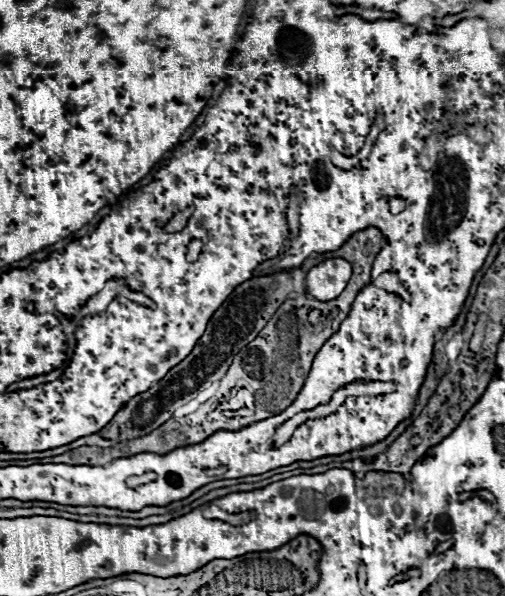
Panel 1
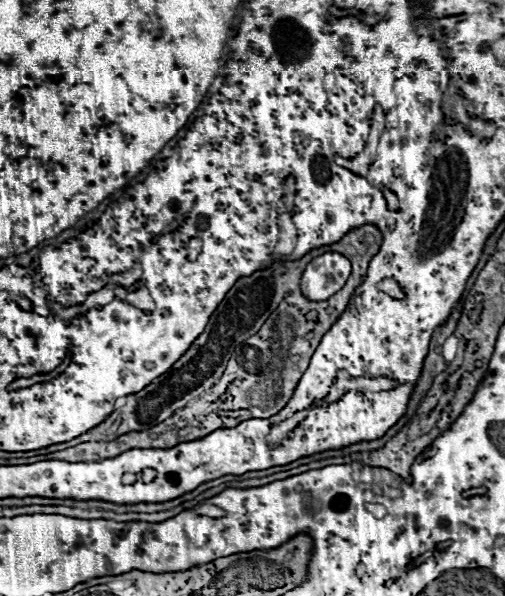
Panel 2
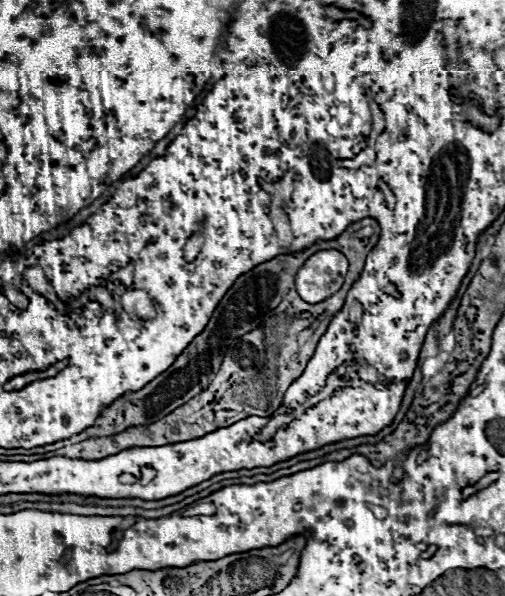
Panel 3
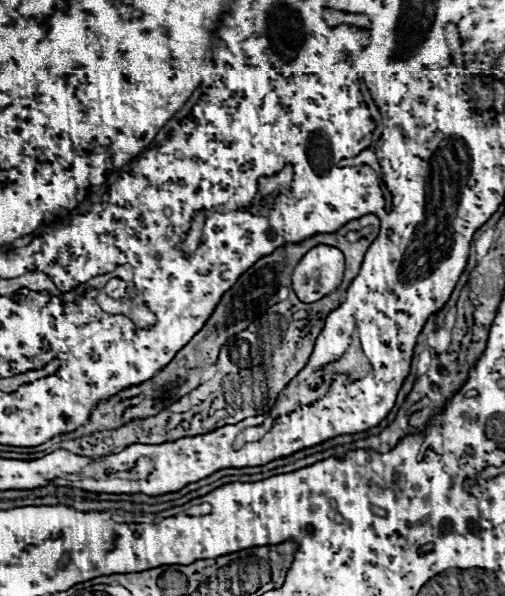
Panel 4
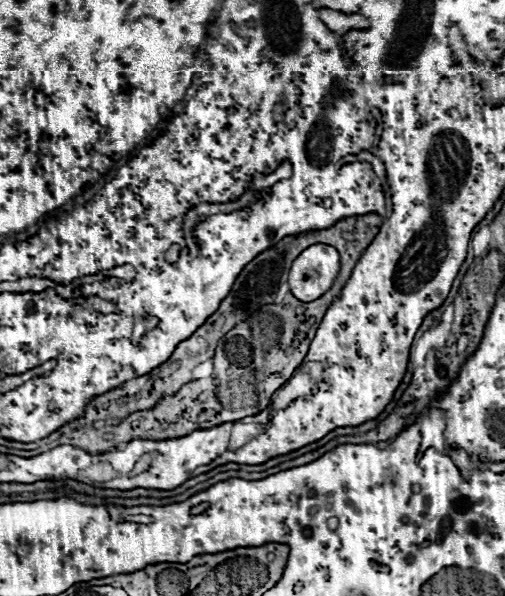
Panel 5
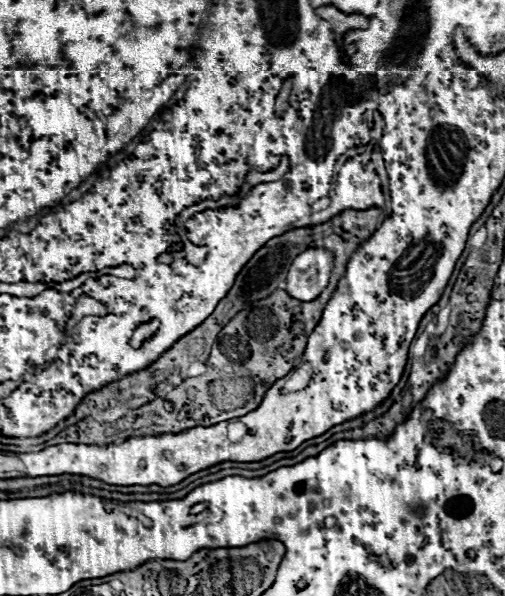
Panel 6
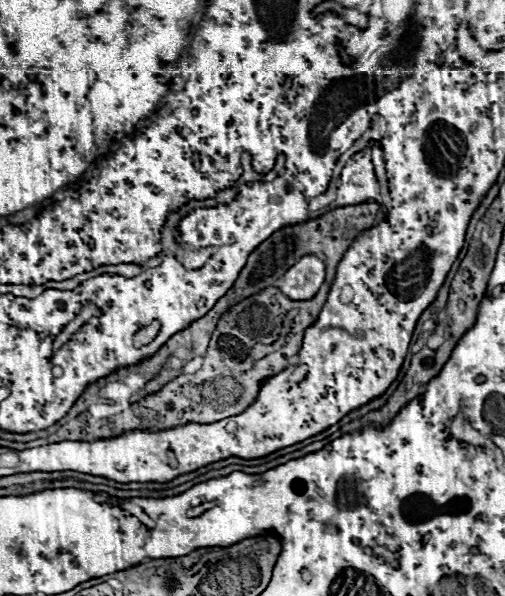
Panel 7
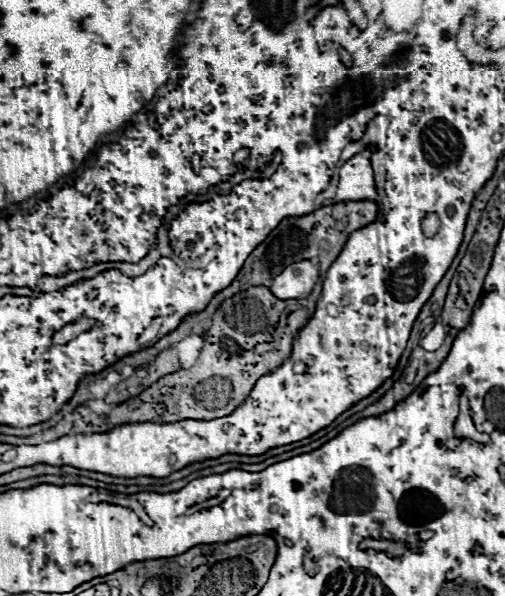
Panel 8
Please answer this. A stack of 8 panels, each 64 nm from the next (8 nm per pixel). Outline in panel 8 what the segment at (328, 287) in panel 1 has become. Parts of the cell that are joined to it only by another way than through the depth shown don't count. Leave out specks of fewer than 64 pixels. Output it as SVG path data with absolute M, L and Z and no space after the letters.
M302 260L302 262L290 264L280 276L276 276L272 280L270 290L282 300L288 300L288 298L296 300L296 298L308 296L314 284L318 282L318 278L320 278L318 266L312 264L310 260Z

